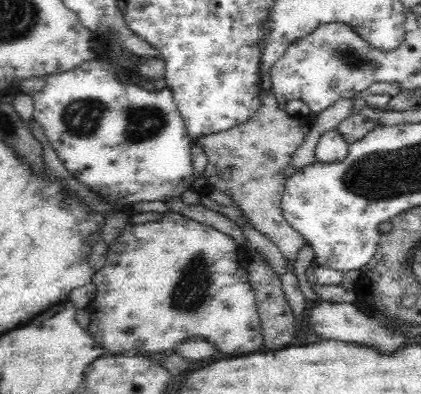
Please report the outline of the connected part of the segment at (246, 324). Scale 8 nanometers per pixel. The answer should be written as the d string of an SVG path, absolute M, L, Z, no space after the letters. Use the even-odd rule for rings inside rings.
M168 211L164 218L158 222L146 222L131 225L124 225L122 233L116 237L113 244L107 251L106 261L102 268L96 271L93 282L96 285L96 295L94 301L89 305L90 321L85 326L97 344L102 345L107 354L134 355L134 351L140 353L162 353L167 349L174 349L179 343L186 342L186 339L202 339L218 347L222 353L234 353L234 355L244 355L244 353L254 353L260 351L262 347L262 330L260 330L260 320L255 304L255 295L248 283L247 273L244 267L248 264L248 256L244 253L244 248L236 244L235 239L212 226L204 225L192 218L184 217L183 214Z

